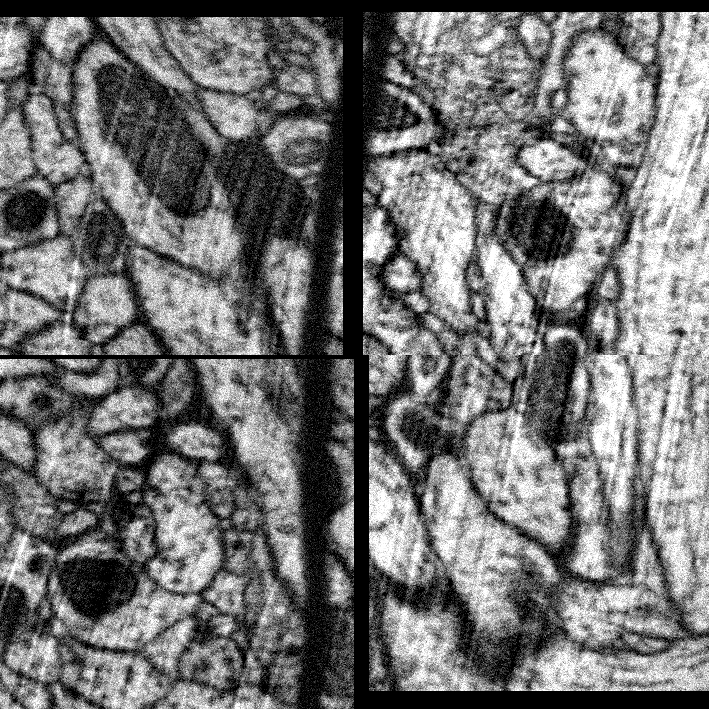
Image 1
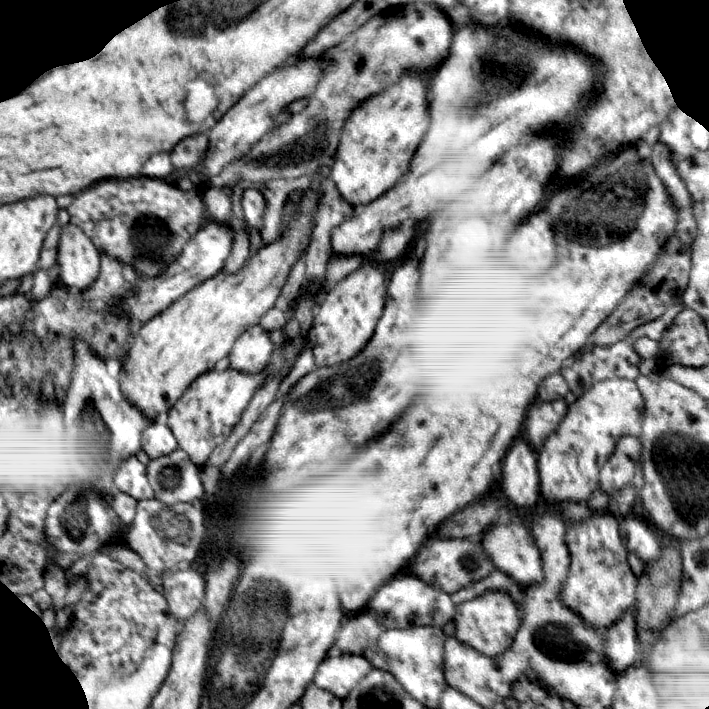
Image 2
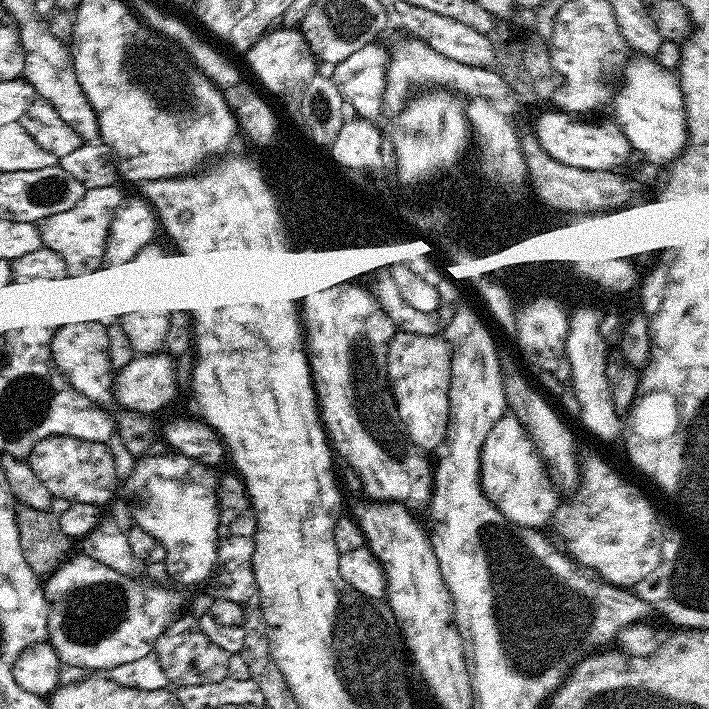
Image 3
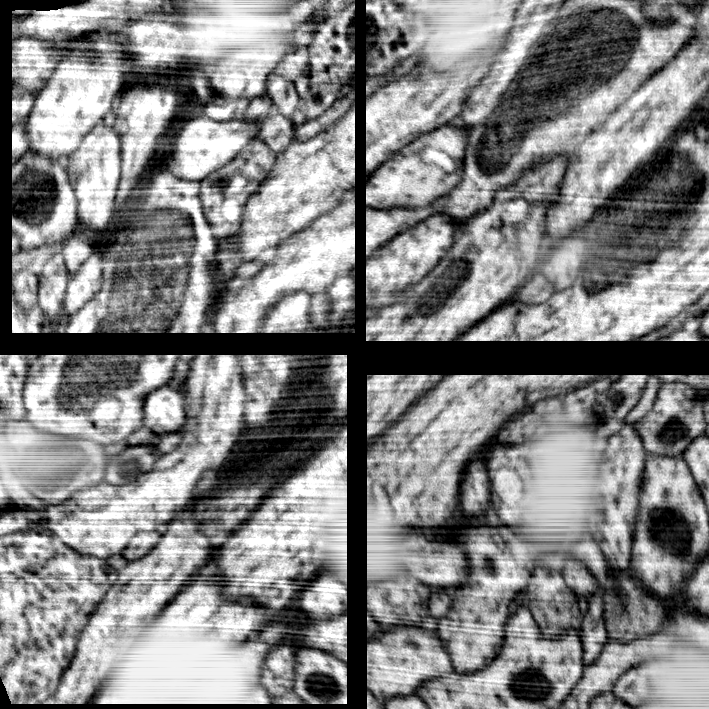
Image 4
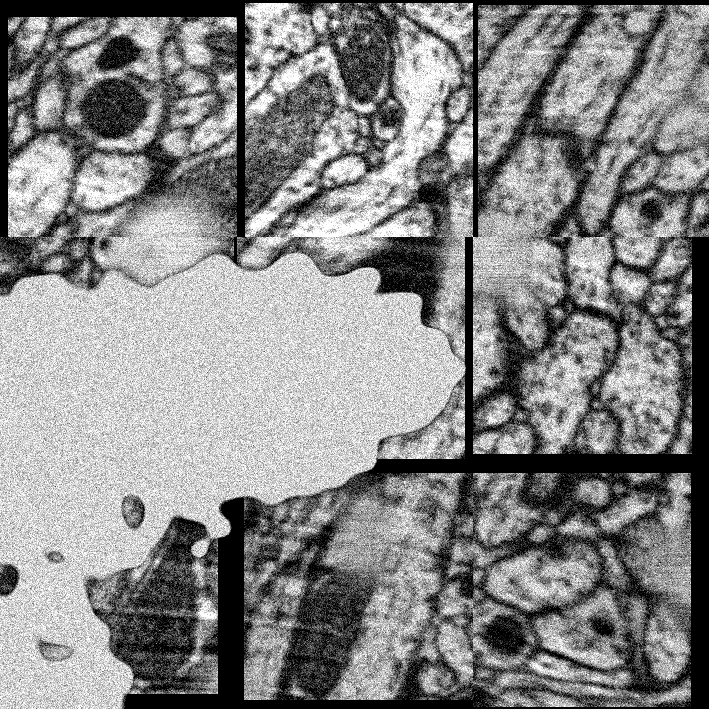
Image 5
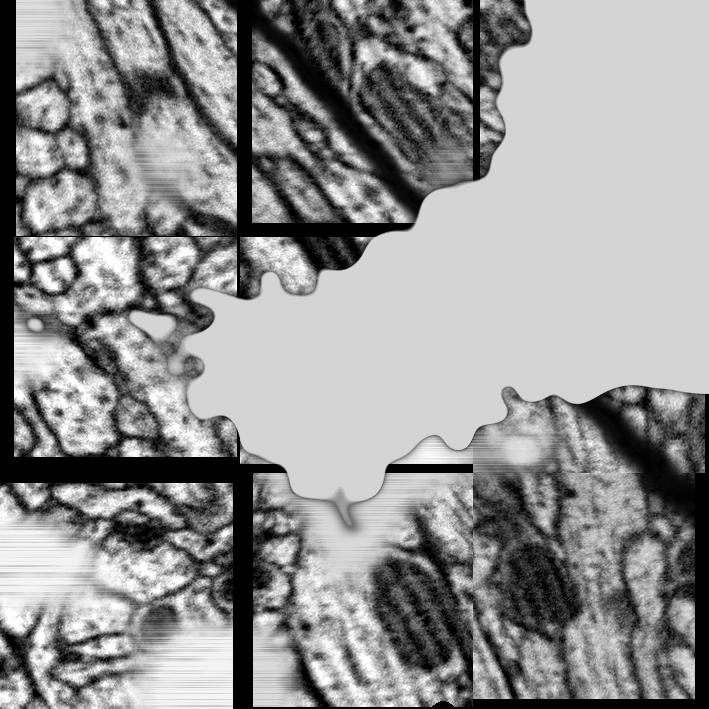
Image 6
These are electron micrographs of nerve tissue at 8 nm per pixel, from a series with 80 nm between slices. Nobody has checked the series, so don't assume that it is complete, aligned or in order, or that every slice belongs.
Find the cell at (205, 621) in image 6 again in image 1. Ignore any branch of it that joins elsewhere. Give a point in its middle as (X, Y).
(215, 660)

